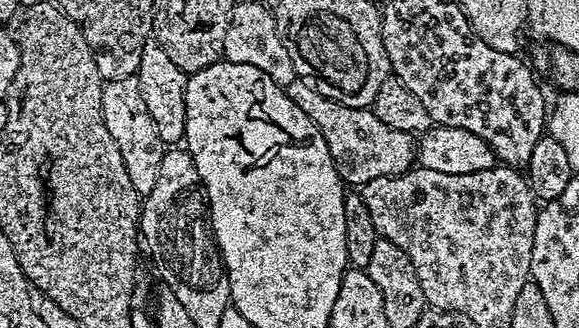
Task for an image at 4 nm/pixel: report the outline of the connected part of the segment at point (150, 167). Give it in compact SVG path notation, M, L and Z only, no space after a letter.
M138 76L105 82L103 111L104 124L112 134L112 139L116 139L116 147L120 147L120 155L124 159L124 167L128 167L128 179L132 179L132 187L136 187L140 195L150 193L152 187L156 187L160 163L164 163L168 147L160 139L160 131L156 131L156 123L148 112L148 106L144 104L144 91Z

